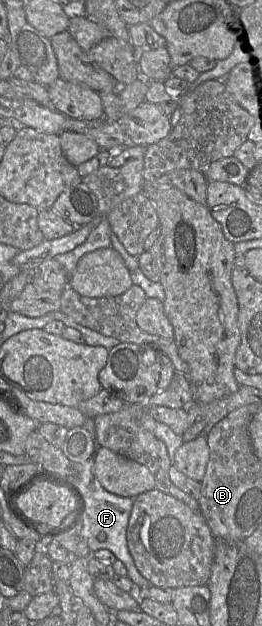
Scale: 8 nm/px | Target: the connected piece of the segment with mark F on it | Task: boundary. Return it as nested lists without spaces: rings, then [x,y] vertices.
[[[94,457],[74,464],[74,482],[85,500],[85,512],[82,518],[82,535],[92,552],[99,549],[108,549],[114,553],[118,560],[127,568],[128,577],[141,589],[146,590],[152,586],[138,571],[133,557],[129,552],[126,532],[129,518],[132,512],[134,498],[122,497],[110,493],[102,487],[93,473]]]

